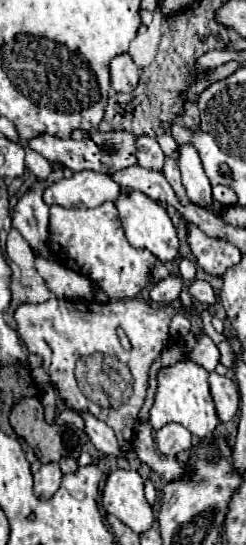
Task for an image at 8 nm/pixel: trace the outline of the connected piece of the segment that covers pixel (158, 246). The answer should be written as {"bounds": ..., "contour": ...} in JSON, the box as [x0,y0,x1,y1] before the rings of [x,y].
{"bounds":[115,188,179,262],"contour":[[[123,188],[123,192],[119,194],[119,200],[115,200],[115,206],[119,210],[123,230],[125,230],[125,236],[127,236],[131,246],[147,248],[163,262],[169,262],[179,254],[177,252],[179,250],[177,230],[175,230],[169,214],[165,210],[165,206],[161,206],[157,200],[151,200],[147,194],[133,190],[133,188]]]}

